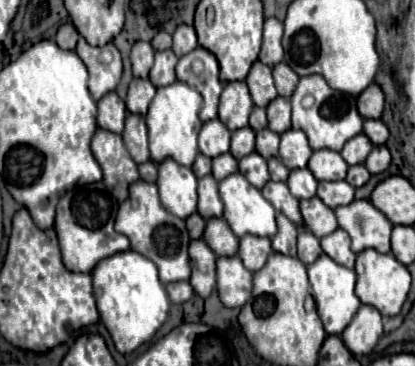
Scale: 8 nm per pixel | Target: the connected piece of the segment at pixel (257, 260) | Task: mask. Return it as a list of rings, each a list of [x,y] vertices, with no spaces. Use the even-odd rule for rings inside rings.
[[[242,236],[240,238],[238,256],[242,258],[244,266],[250,272],[258,272],[266,264],[270,254],[272,254],[270,238],[264,238],[264,236]]]

